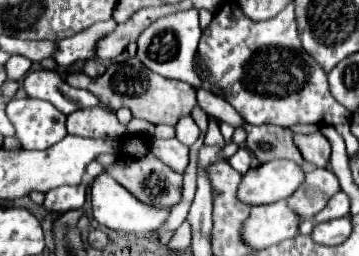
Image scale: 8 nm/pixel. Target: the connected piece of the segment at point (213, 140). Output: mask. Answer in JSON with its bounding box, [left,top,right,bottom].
[205,118,225,148]

